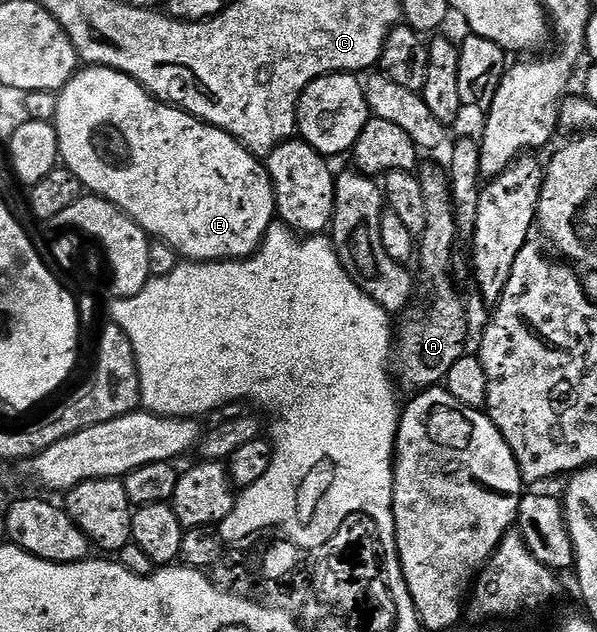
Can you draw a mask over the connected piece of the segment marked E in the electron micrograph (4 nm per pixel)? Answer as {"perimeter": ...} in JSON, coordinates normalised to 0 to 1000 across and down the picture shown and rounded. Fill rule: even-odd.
{"perimeter":[[[149,103],[131,108],[129,117],[94,149],[97,176],[92,187],[95,207],[95,241],[107,266],[117,267],[136,285],[137,294],[151,307],[171,312],[199,328],[251,377],[276,381],[305,408],[318,413],[400,413],[430,399],[444,367],[459,354],[464,318],[457,313],[457,285],[451,282],[451,269],[419,242],[402,223],[394,222],[379,204],[369,204],[322,185],[302,169],[291,169],[250,147],[224,122],[203,116],[196,109],[183,109],[176,103]]]}

